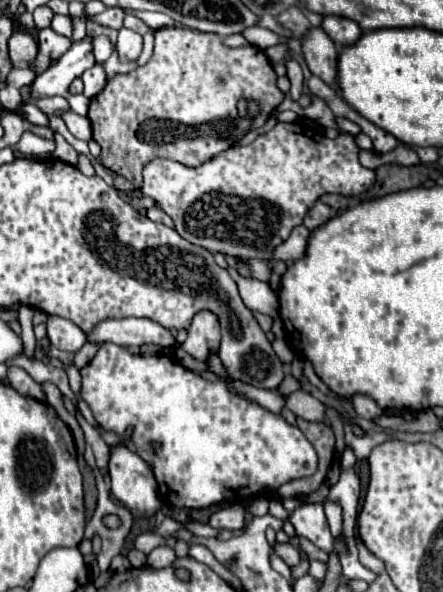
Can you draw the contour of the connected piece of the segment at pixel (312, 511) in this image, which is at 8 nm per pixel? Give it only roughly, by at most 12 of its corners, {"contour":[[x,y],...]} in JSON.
{"contour":[[302,504],[290,522],[300,536],[328,554],[344,542],[328,528],[322,504]]}

